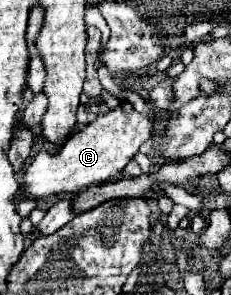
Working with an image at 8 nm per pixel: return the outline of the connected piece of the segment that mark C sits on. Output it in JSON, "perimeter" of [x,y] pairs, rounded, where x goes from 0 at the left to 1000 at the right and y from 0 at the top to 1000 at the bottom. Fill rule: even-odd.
{"perimeter":[[[498,363],[446,390],[420,390],[420,403],[359,444],[307,458],[264,512],[212,519],[177,505],[100,593],[91,647],[134,675],[203,675],[212,661],[342,654],[394,627],[498,614],[602,498],[654,471],[654,458],[662,417],[645,383],[593,383],[584,369],[532,376],[524,363]]]}

